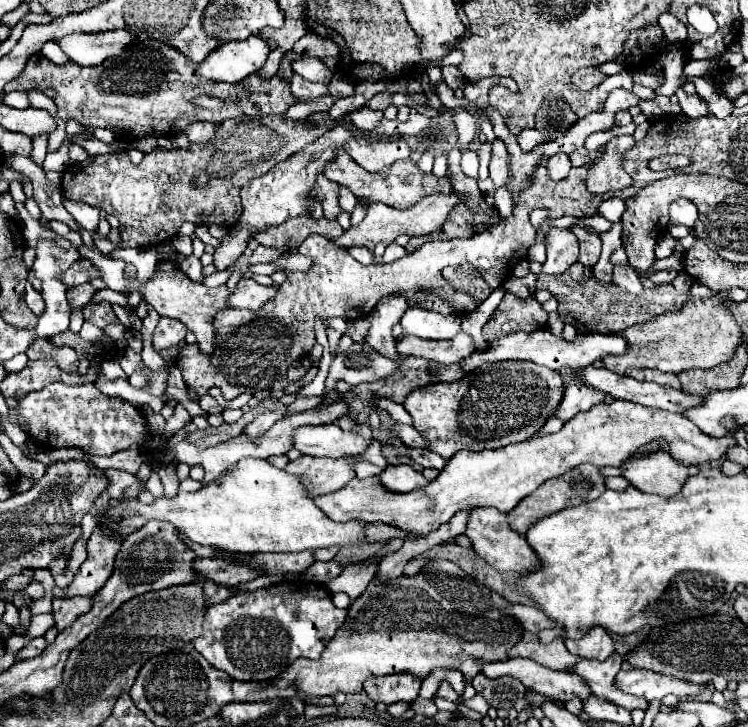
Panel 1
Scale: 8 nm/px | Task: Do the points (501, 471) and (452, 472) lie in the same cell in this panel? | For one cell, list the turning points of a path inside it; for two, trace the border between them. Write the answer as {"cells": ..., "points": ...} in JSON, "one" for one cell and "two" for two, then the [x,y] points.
{"cells":"one","points":[[477,469]]}

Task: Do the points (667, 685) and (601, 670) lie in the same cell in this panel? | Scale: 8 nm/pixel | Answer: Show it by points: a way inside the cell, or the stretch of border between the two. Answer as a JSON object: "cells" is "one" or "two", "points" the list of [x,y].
{"cells":"two","points":[[621,670],[617,673],[614,684],[623,693],[642,697],[642,700],[649,702]]}

